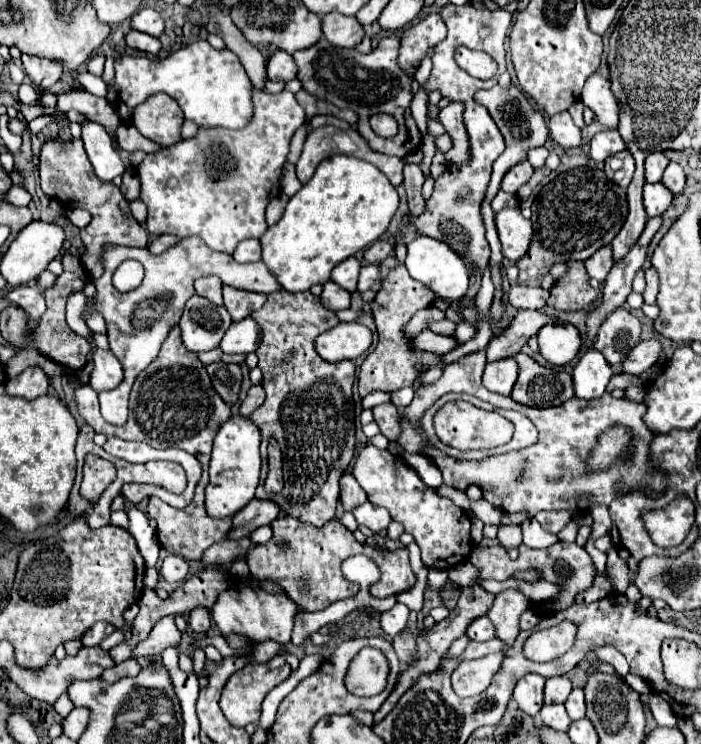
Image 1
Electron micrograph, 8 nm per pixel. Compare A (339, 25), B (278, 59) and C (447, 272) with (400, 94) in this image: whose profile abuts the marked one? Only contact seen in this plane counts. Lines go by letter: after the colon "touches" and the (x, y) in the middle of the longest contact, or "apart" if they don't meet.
A: touches (336, 45)
B: touches (296, 66)
C: apart

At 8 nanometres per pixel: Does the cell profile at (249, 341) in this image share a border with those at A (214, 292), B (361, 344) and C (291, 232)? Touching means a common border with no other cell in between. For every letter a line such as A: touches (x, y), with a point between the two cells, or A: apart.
A: apart
B: apart
C: apart

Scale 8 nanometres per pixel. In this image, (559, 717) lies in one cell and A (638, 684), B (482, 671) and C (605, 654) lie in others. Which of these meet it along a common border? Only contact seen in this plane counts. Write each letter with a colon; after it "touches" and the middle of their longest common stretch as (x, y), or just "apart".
A: apart
B: apart
C: apart

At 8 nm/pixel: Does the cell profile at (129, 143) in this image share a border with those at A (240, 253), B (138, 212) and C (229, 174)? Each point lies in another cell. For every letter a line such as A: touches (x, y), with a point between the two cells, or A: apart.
A: apart
B: apart
C: touches (154, 151)

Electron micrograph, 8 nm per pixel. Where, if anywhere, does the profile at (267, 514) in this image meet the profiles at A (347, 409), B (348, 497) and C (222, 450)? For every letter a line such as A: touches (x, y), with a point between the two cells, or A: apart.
A: touches (276, 502)
B: apart
C: touches (243, 506)

